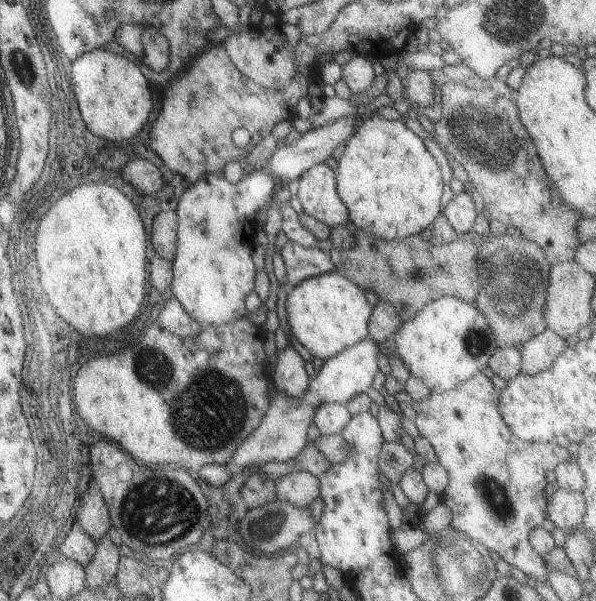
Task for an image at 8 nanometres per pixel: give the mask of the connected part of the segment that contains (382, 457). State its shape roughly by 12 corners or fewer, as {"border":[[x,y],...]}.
{"border":[[382,442],[377,463],[387,481],[397,484],[413,465],[401,442]]}

